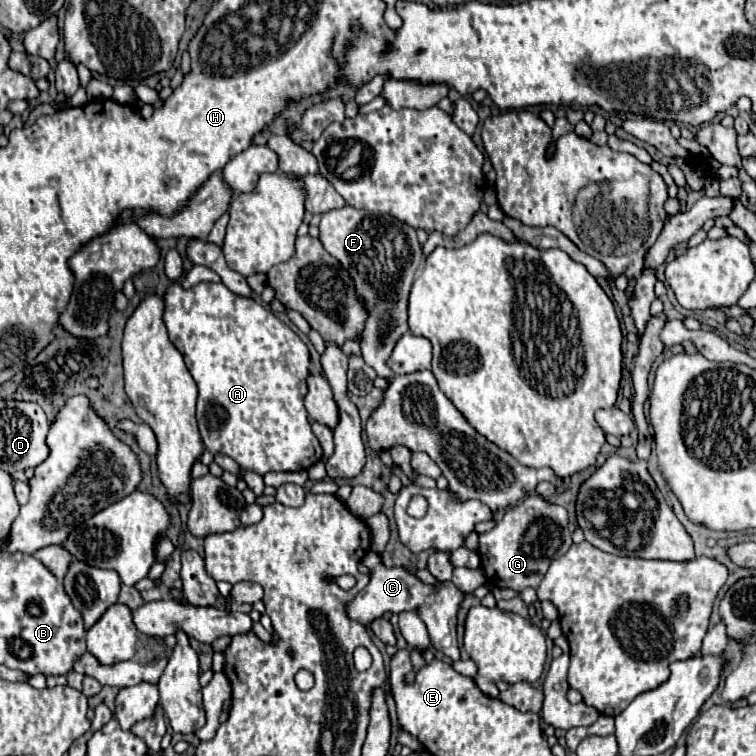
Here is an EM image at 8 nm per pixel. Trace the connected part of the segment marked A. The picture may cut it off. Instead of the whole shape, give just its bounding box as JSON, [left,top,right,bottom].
[163,281,323,475]

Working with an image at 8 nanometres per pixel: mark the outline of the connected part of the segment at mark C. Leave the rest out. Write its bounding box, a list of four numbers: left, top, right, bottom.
[347,551,465,661]

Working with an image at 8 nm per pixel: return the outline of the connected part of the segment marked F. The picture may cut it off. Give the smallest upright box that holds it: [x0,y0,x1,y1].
[319,207,423,381]

